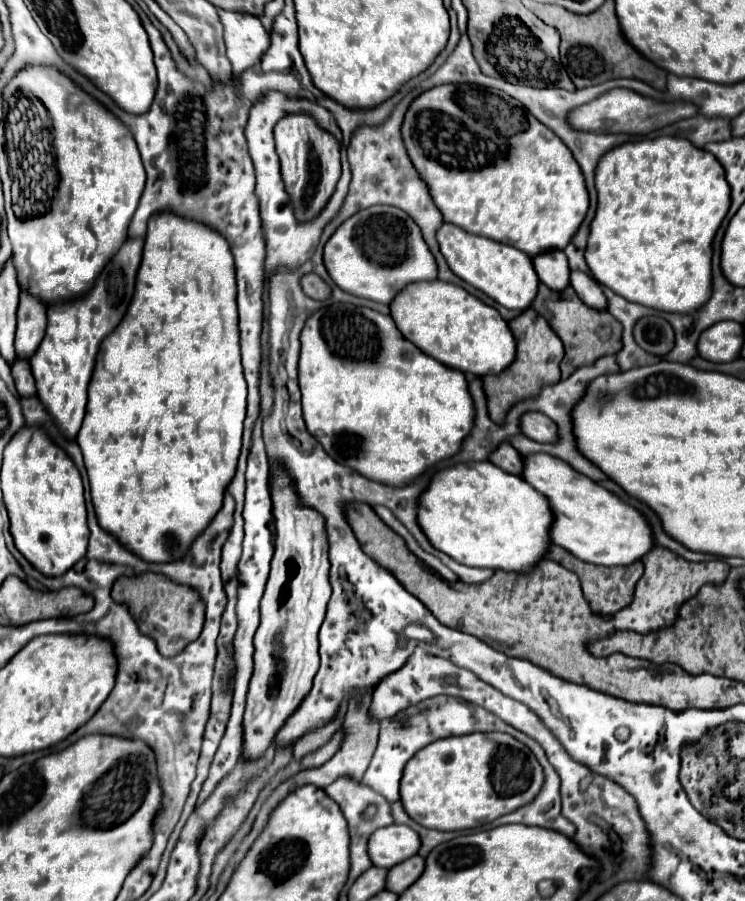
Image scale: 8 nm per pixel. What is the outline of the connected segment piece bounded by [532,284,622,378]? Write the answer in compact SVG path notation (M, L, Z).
M540 284L538 294L532 302L532 308L538 310L538 314L544 314L544 318L548 318L552 330L560 336L560 340L564 344L564 360L560 364L562 378L566 378L568 372L576 370L578 366L596 362L596 358L600 358L600 356L616 354L622 346L620 322L608 310L596 310L596 308L586 306L570 286L564 288L562 292L554 292L548 286Z

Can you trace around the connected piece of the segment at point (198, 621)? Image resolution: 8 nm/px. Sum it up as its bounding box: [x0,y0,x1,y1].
[112,572,206,656]

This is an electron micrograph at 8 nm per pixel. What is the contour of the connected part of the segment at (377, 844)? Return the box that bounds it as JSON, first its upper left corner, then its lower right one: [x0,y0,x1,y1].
[368,824,420,868]

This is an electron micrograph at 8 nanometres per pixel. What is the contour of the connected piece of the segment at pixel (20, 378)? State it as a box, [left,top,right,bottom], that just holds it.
[12,358,36,396]

